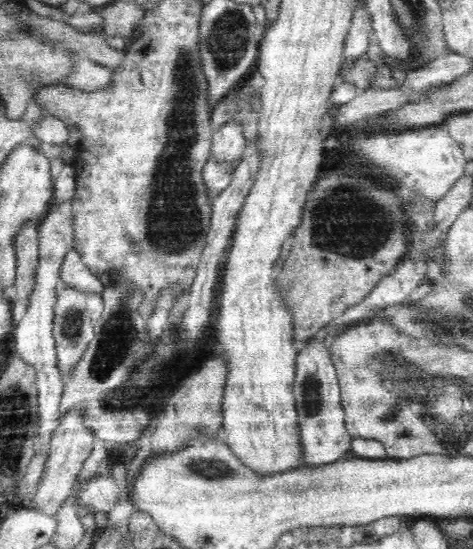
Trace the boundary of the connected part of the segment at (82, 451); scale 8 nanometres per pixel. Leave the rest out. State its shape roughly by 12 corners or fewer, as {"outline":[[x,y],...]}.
{"outline":[[88,403],[68,409],[49,441],[46,472],[27,507],[55,516],[95,437]]}

